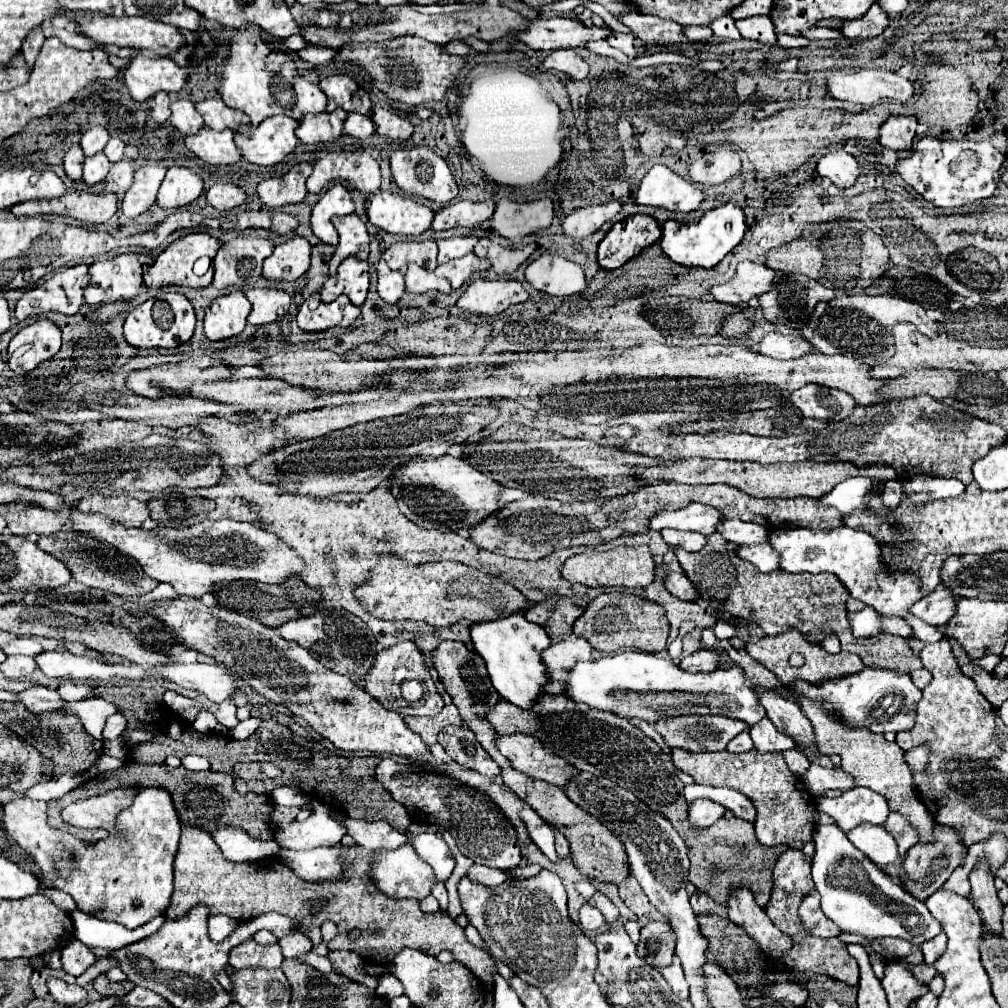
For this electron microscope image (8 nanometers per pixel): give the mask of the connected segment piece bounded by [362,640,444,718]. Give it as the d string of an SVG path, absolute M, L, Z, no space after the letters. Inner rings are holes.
M404 640L404 642L398 642L382 652L378 652L374 656L374 666L366 672L366 676L362 678L362 688L372 696L376 698L386 710L392 710L400 716L436 716L440 712L440 708L444 706L444 700L442 696L438 694L428 670L426 670L426 664L424 664L424 658L420 654L420 650L416 648L414 642L410 640ZM404 680L418 680L424 688L424 696L418 700L418 702L406 702L400 694L400 684Z

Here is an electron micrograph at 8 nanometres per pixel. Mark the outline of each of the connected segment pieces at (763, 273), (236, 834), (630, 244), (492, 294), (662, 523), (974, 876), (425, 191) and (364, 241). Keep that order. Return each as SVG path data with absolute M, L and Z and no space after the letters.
M740 262L736 274L718 286L710 288L710 296L718 302L726 304L742 304L754 296L760 296L770 290L770 282L774 278L774 270L764 264L754 262Z
M220 828L210 832L218 842L224 858L230 862L258 862L264 858L272 858L280 852L280 846L274 840L258 840L248 836L238 828Z
M634 214L624 224L614 224L598 246L598 264L604 270L620 268L632 256L640 254L642 248L658 242L662 226L654 216Z
M476 278L466 292L458 298L456 306L472 312L472 314L486 314L494 316L504 312L510 304L526 302L530 294L524 290L524 284L518 280L488 280Z
M692 502L680 510L660 510L660 512L652 514L650 528L658 530L658 532L662 528L692 530L692 532L700 532L700 534L708 536L714 532L714 524L718 524L720 520L722 520L720 510L716 510L714 506Z
M980 862L974 872L970 874L970 884L972 884L972 900L976 908L980 910L984 922L992 928L992 932L1000 934L1002 932L1002 902L996 896L994 888L994 876L988 874L988 866Z
M414 146L414 148L398 148L390 152L390 166L392 166L392 176L394 182L410 196L422 196L430 198L440 204L448 204L458 196L458 186L456 180L448 168L448 164L434 154L430 148L424 146Z
M350 214L344 218L334 218L332 220L338 234L340 234L340 242L336 246L336 252L330 260L330 274L336 274L336 268L340 266L340 262L344 258L348 258L350 254L358 256L358 258L368 258L368 232L366 232L366 224L358 218L358 214Z

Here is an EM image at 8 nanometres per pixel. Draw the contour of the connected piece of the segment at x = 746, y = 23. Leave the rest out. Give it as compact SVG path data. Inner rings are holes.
M750 16L744 20L736 20L736 28L744 38L762 40L768 46L776 46L776 32L770 16Z

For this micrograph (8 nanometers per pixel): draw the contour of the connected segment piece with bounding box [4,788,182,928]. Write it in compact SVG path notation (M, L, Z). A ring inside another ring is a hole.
M142 788L136 794L132 806L118 814L116 834L110 834L108 838L94 844L86 844L68 832L50 828L48 802L40 802L32 798L20 798L20 800L8 802L4 806L4 826L6 826L6 832L20 844L20 848L24 848L40 866L40 876L38 876L40 884L52 886L70 894L78 910L98 916L102 920L118 922L126 928L138 928L166 912L166 906L170 904L170 896L174 892L172 862L174 862L174 854L176 854L180 830L182 830L178 814L172 806L172 798L166 790Z

